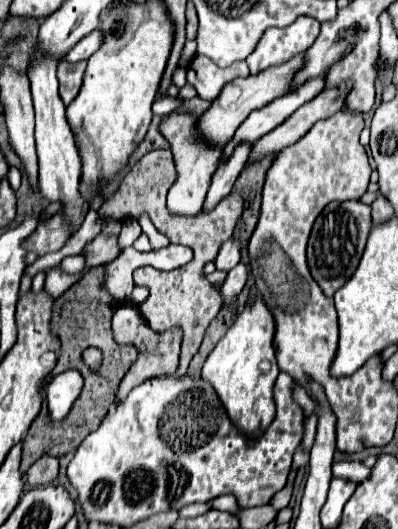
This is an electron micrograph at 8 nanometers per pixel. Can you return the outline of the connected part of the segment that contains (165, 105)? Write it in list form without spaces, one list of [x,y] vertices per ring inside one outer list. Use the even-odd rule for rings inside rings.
[[[162,97],[156,99],[152,105],[154,115],[168,115],[183,104],[181,99],[177,97]]]

